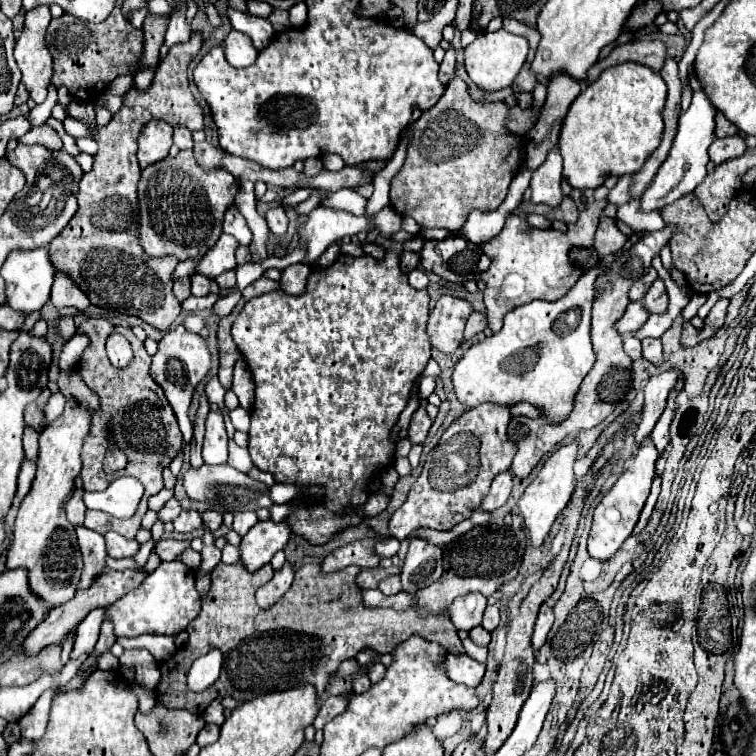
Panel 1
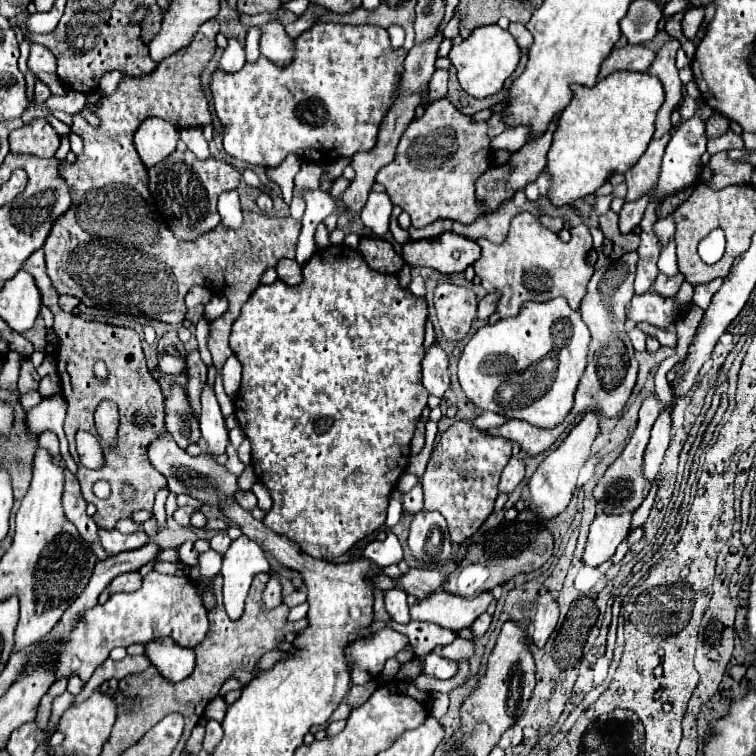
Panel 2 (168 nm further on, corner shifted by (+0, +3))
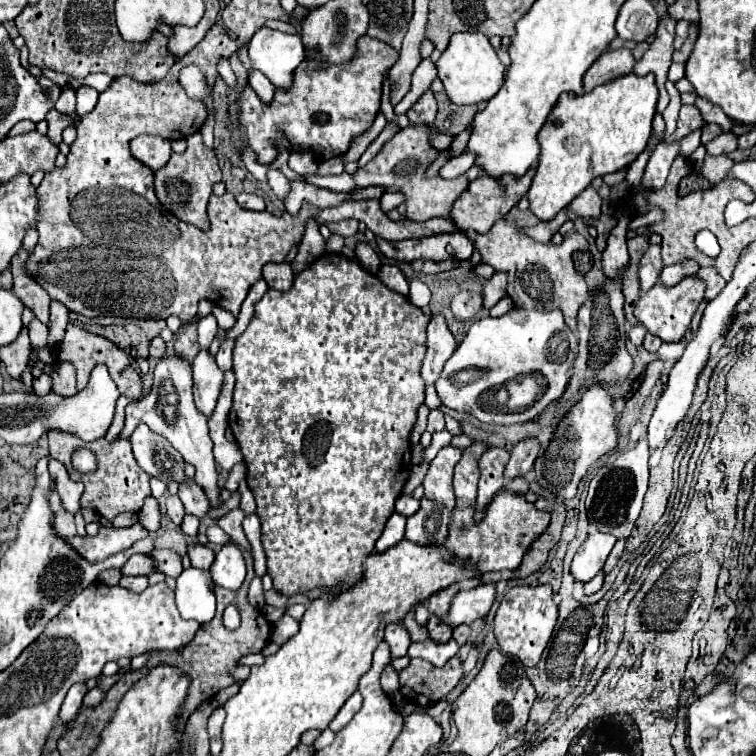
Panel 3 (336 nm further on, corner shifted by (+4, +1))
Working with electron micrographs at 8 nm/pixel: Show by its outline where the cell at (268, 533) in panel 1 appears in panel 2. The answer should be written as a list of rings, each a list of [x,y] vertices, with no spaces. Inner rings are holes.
[[[239,536],[231,542],[227,552],[223,554],[223,604],[231,620],[239,620],[245,608],[245,598],[251,586],[251,580],[259,572],[267,572],[269,562],[261,552],[259,544],[249,540],[247,536]]]

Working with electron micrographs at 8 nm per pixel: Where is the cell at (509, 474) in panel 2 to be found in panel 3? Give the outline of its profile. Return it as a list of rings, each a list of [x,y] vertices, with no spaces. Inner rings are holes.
[[[535,438],[521,440],[511,450],[511,458],[509,458],[509,464],[505,468],[505,478],[513,480],[517,476],[525,476],[533,468],[533,462],[535,462],[537,454],[539,454],[539,442]]]

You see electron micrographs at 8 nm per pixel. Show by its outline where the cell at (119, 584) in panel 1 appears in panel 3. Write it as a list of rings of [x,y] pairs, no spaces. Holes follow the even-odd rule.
[[[121,576],[119,580],[121,588],[127,588],[131,592],[143,592],[149,584],[147,584],[147,576]]]

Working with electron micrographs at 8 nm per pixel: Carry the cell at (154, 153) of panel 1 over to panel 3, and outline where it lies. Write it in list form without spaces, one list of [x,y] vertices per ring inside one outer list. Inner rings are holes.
[[[141,134],[131,140],[131,154],[151,170],[159,170],[169,162],[173,150],[167,138],[159,134]]]

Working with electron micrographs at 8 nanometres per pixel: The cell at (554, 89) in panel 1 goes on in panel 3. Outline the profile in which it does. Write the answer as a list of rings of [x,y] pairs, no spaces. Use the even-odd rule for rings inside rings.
[[[535,166],[529,168],[523,176],[513,176],[513,174],[505,174],[499,178],[493,178],[489,174],[479,176],[467,186],[465,194],[461,194],[461,198],[457,198],[457,202],[453,204],[451,220],[455,220],[457,228],[461,230],[475,230],[481,234],[487,232],[499,218],[503,218],[527,194],[533,176],[535,176]]]

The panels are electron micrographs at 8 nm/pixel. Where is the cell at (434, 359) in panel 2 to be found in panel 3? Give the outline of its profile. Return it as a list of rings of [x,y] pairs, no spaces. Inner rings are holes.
[[[433,316],[427,326],[427,354],[421,368],[421,378],[425,384],[435,384],[441,376],[445,362],[455,352],[455,338],[447,330],[443,316]]]

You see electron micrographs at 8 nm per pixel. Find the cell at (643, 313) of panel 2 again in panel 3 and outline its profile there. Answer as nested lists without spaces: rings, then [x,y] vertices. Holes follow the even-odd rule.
[[[685,278],[681,280],[681,284],[677,286],[661,286],[655,284],[651,290],[643,292],[637,306],[635,306],[635,318],[655,336],[659,336],[663,342],[679,342],[689,324],[691,324],[691,316],[697,310],[697,306],[703,300],[703,282],[699,278]]]

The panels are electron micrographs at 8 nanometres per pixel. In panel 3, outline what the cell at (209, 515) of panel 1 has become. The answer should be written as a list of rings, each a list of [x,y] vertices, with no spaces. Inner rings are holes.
[[[185,516],[183,518],[183,524],[181,524],[181,530],[187,534],[187,536],[197,536],[197,532],[199,532],[199,518],[195,518],[195,516]]]

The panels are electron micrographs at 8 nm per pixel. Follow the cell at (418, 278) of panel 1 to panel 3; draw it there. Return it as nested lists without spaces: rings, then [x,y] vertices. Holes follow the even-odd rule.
[[[413,278],[411,282],[411,292],[409,292],[409,300],[415,304],[415,306],[419,306],[419,308],[427,308],[427,304],[429,304],[429,298],[431,298],[431,292],[429,292],[429,288],[419,280],[419,278]]]

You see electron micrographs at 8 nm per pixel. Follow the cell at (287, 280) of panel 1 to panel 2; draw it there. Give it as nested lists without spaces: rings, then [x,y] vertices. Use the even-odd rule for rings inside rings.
[[[289,258],[279,260],[279,262],[277,262],[277,266],[275,266],[275,270],[277,270],[279,280],[283,280],[283,282],[285,282],[285,284],[289,284],[289,286],[301,284],[301,280],[303,280],[301,264],[299,264],[297,260],[289,260]]]

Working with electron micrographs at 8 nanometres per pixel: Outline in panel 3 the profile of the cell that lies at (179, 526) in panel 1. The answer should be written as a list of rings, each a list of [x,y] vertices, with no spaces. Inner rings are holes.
[[[169,496],[167,498],[167,514],[169,514],[169,518],[173,520],[175,526],[181,526],[181,520],[185,516],[185,508],[183,508],[179,496]]]

